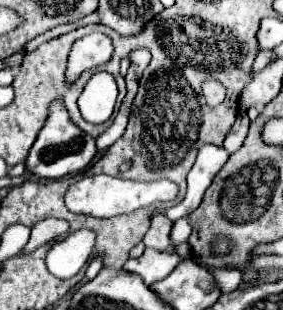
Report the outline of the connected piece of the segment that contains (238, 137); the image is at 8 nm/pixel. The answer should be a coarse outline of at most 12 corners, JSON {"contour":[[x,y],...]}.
{"contour":[[239,112],[223,146],[235,150],[243,144],[249,128],[247,112]]}

